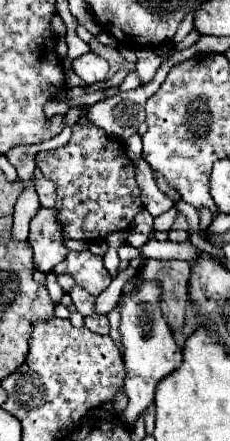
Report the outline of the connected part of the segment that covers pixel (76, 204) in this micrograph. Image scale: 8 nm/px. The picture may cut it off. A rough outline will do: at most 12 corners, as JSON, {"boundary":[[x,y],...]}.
{"boundary":[[97,126],[39,152],[67,238],[143,210],[133,160]]}

